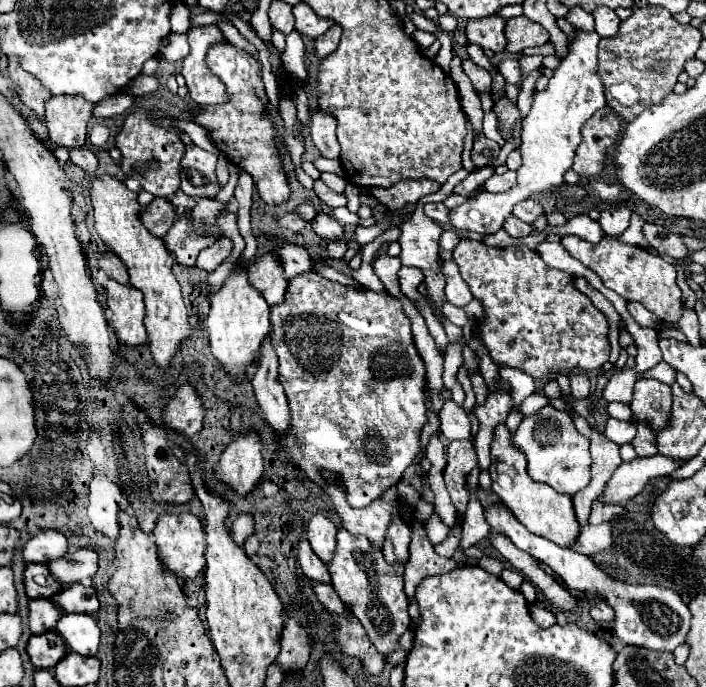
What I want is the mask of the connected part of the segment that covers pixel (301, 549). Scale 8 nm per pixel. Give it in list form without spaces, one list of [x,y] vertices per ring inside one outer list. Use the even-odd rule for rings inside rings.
[[[300,538],[300,544],[298,544],[298,562],[300,562],[304,574],[310,580],[322,582],[322,584],[330,584],[332,582],[328,566],[324,566],[324,562],[312,552],[310,544],[306,542],[306,538]]]

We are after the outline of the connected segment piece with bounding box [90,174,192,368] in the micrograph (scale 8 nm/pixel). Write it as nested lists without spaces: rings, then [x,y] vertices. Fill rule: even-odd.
[[[110,174],[92,176],[90,198],[94,208],[96,232],[126,264],[130,274],[130,284],[144,294],[144,304],[146,304],[144,324],[148,330],[148,344],[156,364],[166,368],[172,356],[176,354],[178,346],[192,334],[188,326],[188,310],[180,294],[180,284],[172,274],[172,266],[168,266],[172,254],[162,238],[148,232],[148,228],[140,220],[144,208],[138,204],[138,194],[128,190],[124,182],[120,182]]]

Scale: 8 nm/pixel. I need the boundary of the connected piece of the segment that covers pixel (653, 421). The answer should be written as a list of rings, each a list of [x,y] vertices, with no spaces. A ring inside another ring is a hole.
[[[638,380],[634,386],[632,398],[632,414],[638,420],[648,420],[652,430],[658,432],[666,426],[672,406],[670,386],[658,380]]]

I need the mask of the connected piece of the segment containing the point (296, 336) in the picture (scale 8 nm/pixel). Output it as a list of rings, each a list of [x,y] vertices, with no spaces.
[[[316,272],[312,274],[298,274],[288,282],[286,288],[286,298],[282,304],[276,304],[270,308],[270,324],[272,324],[272,346],[278,354],[280,368],[278,368],[278,380],[282,382],[286,396],[288,396],[288,406],[290,406],[290,432],[286,438],[280,438],[280,456],[286,458],[288,462],[296,464],[306,472],[308,478],[312,478],[318,486],[324,486],[324,478],[320,476],[320,470],[330,470],[340,474],[342,486],[348,492],[348,502],[354,508],[364,508],[368,506],[374,498],[380,498],[390,486],[398,484],[402,478],[402,472],[416,460],[420,452],[420,430],[426,424],[426,406],[424,406],[424,362],[414,346],[412,332],[410,332],[410,320],[402,312],[402,304],[392,298],[390,294],[376,294],[372,290],[356,290],[352,286],[342,286],[338,282],[326,280],[318,276]]]

